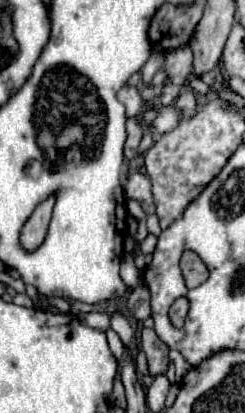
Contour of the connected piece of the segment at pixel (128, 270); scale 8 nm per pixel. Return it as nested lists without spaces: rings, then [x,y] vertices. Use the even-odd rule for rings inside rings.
[[[126,254],[121,260],[120,276],[128,288],[136,288],[144,282],[142,272],[135,266],[134,258],[130,254]]]

